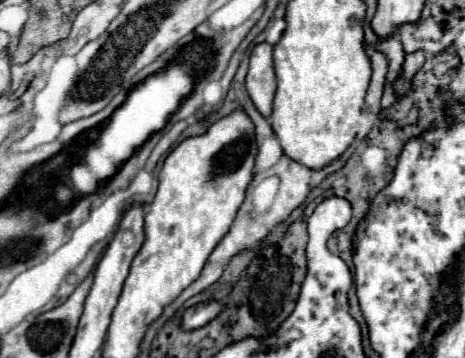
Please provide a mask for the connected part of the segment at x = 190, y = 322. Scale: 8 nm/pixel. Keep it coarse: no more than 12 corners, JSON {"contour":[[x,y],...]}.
{"contour":[[220,301],[186,309],[180,327],[186,331],[204,327],[222,311]]}

